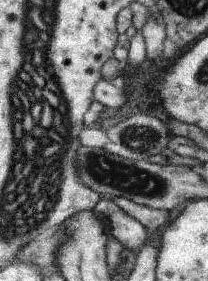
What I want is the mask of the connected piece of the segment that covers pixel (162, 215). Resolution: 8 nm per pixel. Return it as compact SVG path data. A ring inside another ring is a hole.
M104 195L110 198L124 214L138 221L146 230L146 241L155 241L158 254L162 248L163 234L170 225L168 221L168 211L164 209L151 209L145 205L137 204L126 198L119 196Z

